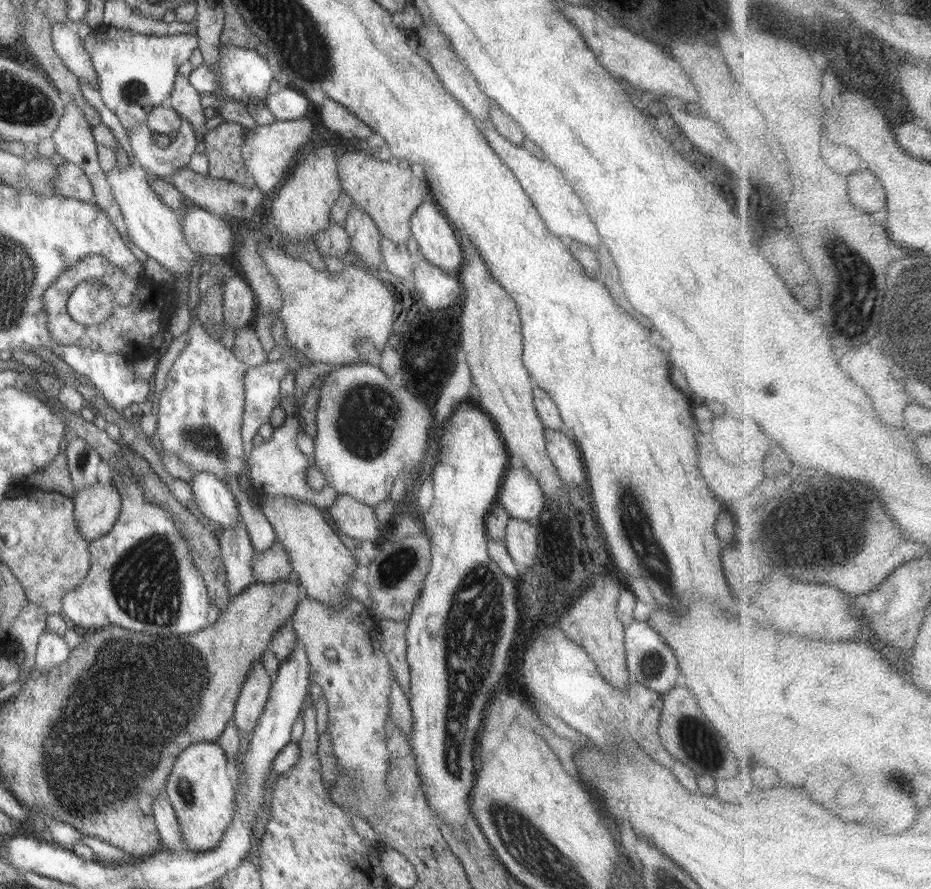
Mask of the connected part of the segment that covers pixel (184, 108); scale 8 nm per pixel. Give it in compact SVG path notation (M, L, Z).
M176 76L167 105L189 121L196 132L200 132L202 136L207 133L206 120L210 113L202 107L202 94L191 86L186 76Z

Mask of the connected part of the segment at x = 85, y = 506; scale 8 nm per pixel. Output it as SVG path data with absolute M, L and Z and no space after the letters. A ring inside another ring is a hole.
M112 483L88 486L77 492L73 502L78 531L89 541L108 535L120 516L121 497Z

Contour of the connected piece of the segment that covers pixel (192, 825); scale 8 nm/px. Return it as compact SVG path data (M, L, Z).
M200 742L184 748L173 763L164 791L178 818L185 848L196 851L216 848L232 823L237 795L228 775L226 754L220 745Z

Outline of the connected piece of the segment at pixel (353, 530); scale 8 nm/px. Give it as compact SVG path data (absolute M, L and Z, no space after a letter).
M350 496L337 498L330 508L329 519L335 529L359 541L370 540L376 544L376 540L386 536L380 529L375 507L357 502Z

